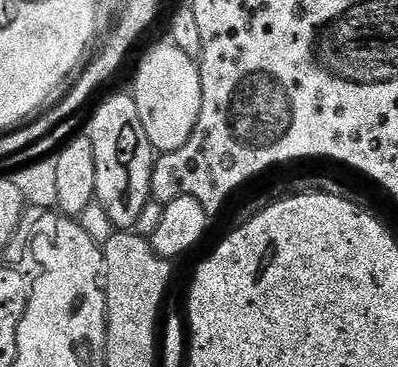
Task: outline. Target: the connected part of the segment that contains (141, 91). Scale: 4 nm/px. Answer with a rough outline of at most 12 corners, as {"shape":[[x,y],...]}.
{"shape":[[173,43],[138,65],[132,96],[144,135],[184,147],[202,102],[197,60]]}

